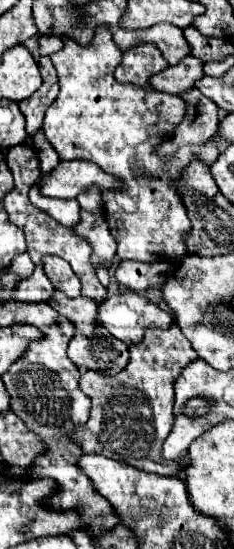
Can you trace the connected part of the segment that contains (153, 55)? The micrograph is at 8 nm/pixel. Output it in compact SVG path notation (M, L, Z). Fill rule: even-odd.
M151 44L135 46L123 52L121 64L115 68L115 80L121 84L133 84L141 86L143 90L151 90L149 84L151 76L165 70L167 66L169 64L165 64L165 58L155 46Z

